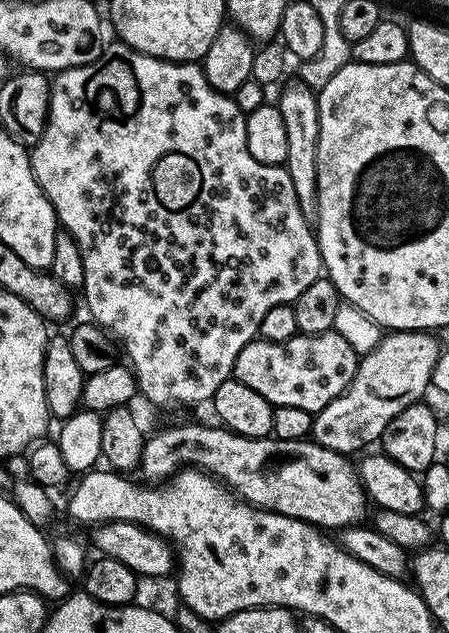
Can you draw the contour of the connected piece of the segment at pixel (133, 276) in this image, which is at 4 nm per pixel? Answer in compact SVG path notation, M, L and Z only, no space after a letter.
M113 42L110 48L108 45L102 51L101 56L95 58L90 64L79 65L77 68L66 68L64 71L58 71L52 77L49 89L49 121L45 124L45 129L39 138L39 142L32 145L29 154L31 170L43 190L43 194L47 194L47 198L55 210L58 225L64 231L68 232L71 238L75 238L75 242L79 246L79 254L83 258L83 266L85 267L83 295L85 295L85 304L89 307L90 314L93 315L90 316L92 323L100 325L116 341L120 351L122 353L125 351L126 357L124 356L124 359L127 361L129 367L133 369L133 376L137 379L138 393L142 397L145 395L151 403L158 404L161 408L173 408L177 403L208 405L212 401L215 390L219 390L219 386L223 386L223 382L232 377L235 358L239 358L239 350L243 350L243 346L247 346L258 335L259 322L263 322L267 310L271 310L280 304L292 304L294 300L299 298L299 294L303 294L303 290L307 290L307 286L311 286L311 282L315 282L323 272L321 251L317 245L317 238L310 221L303 214L303 210L299 206L299 198L295 198L295 186L291 186L291 174L287 174L287 170L282 165L264 164L255 158L251 158L251 150L247 150L245 117L246 113L239 110L239 106L233 101L232 95L217 92L210 86L205 77L204 67L200 63L160 60L154 56L137 52L135 49L127 47L126 44Z

